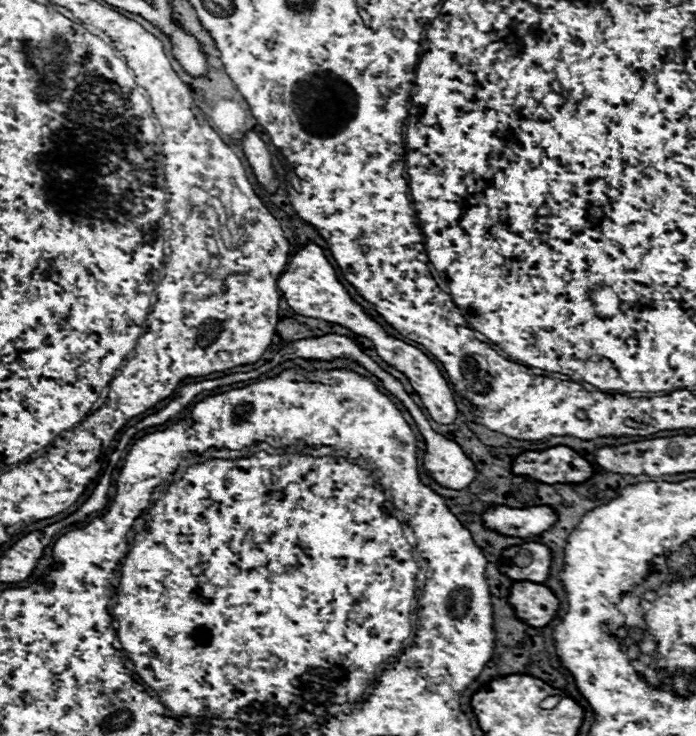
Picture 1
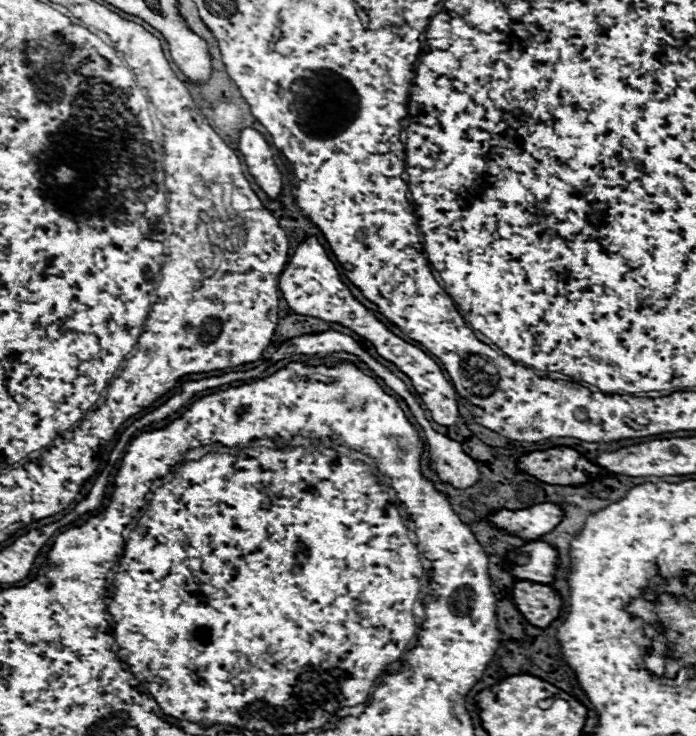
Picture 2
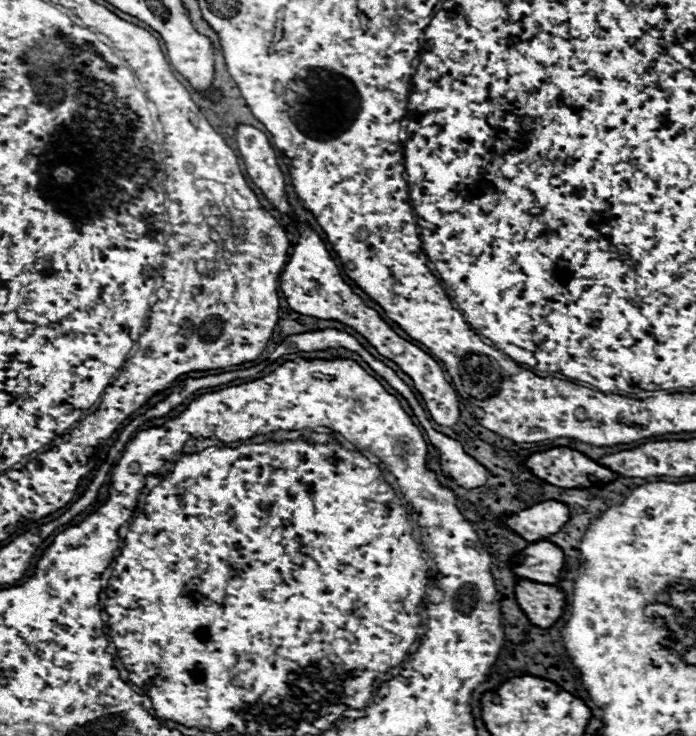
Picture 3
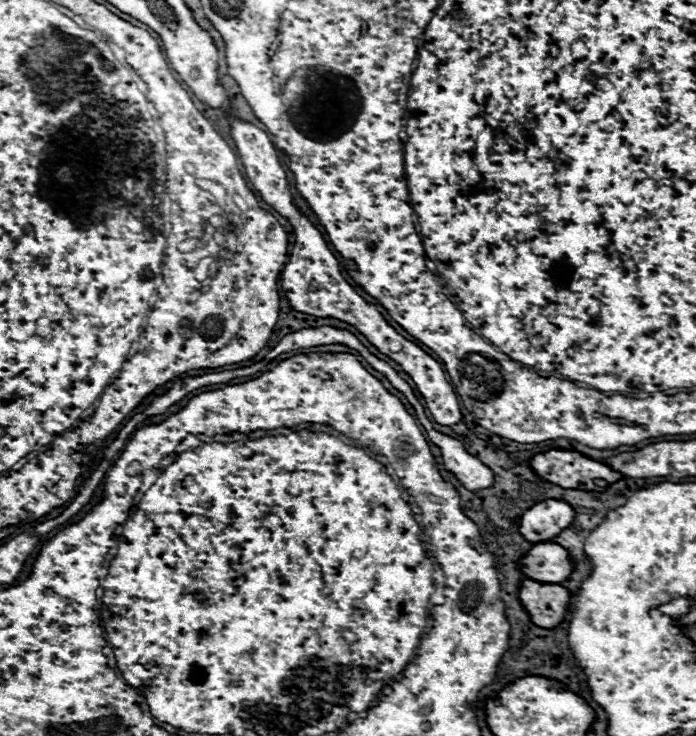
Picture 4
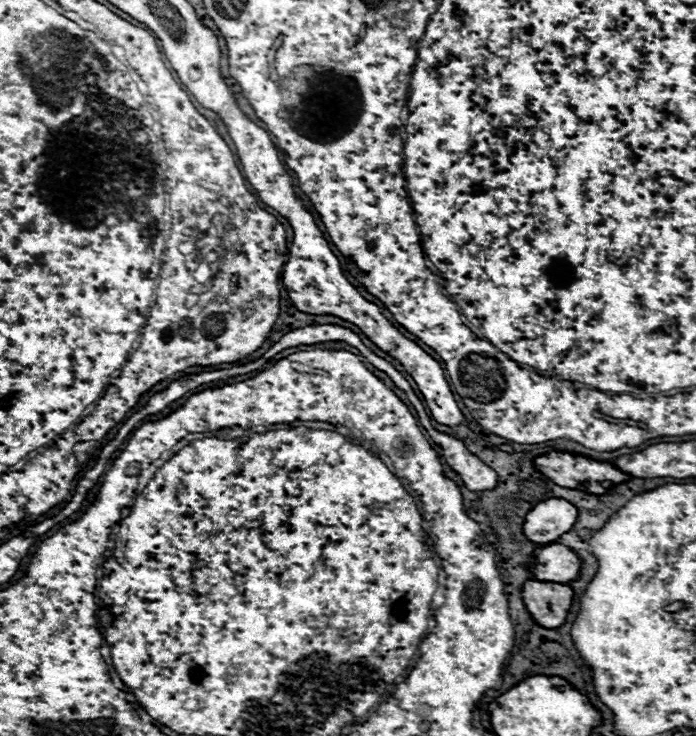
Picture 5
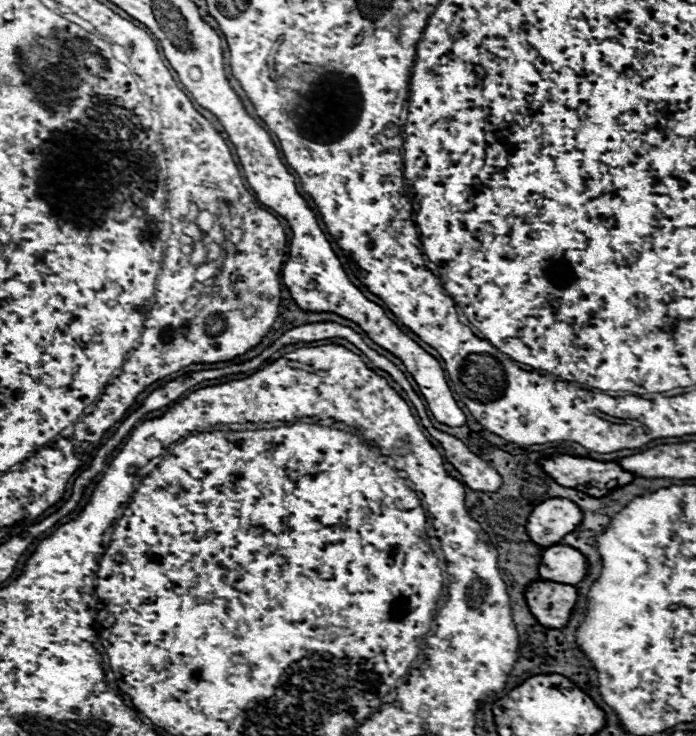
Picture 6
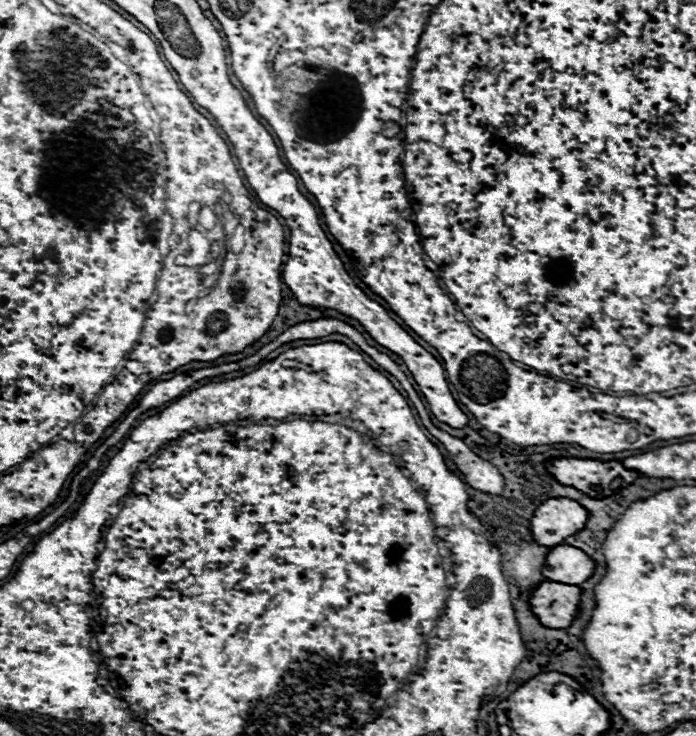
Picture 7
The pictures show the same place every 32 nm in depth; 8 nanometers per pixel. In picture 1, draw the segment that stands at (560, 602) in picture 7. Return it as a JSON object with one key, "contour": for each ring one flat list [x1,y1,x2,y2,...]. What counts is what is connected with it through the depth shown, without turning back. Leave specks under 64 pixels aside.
{"contour":[[526,580,512,584,508,600,512,602,516,616,534,628,548,626,560,608,560,600,548,586]]}

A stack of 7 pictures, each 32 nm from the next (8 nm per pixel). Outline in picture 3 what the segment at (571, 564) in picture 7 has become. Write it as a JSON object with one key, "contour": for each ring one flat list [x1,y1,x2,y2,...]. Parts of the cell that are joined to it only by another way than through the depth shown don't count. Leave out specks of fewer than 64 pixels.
{"contour":[[532,542,524,550,524,558,526,562,514,568,520,578,542,584,556,584,566,572,564,552,552,542]]}

